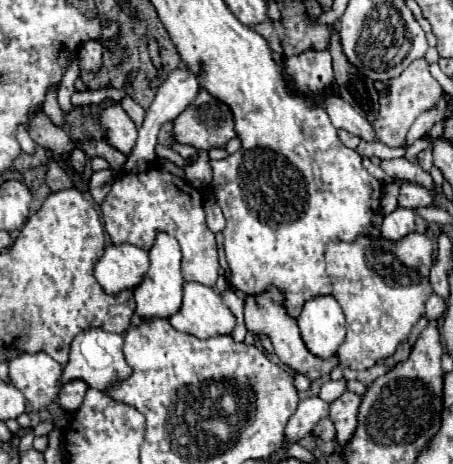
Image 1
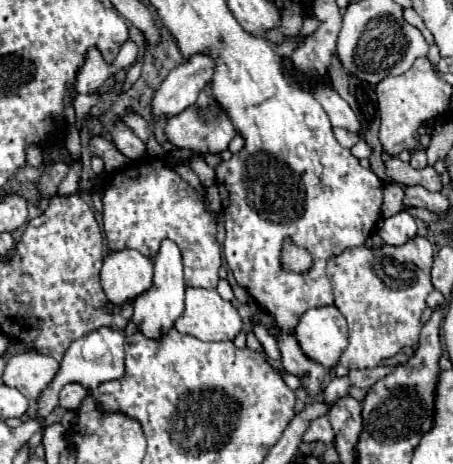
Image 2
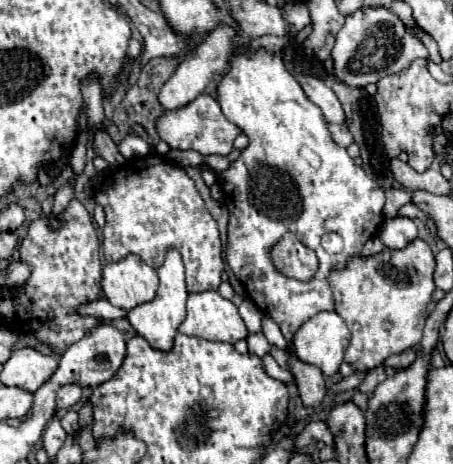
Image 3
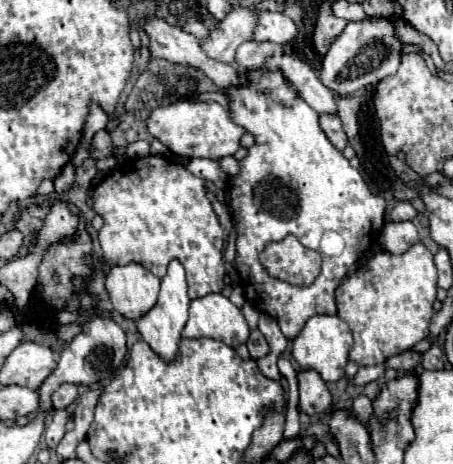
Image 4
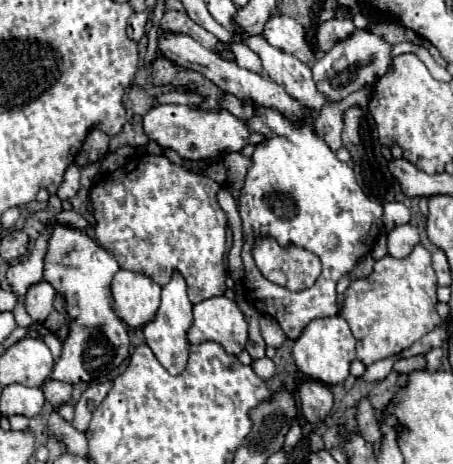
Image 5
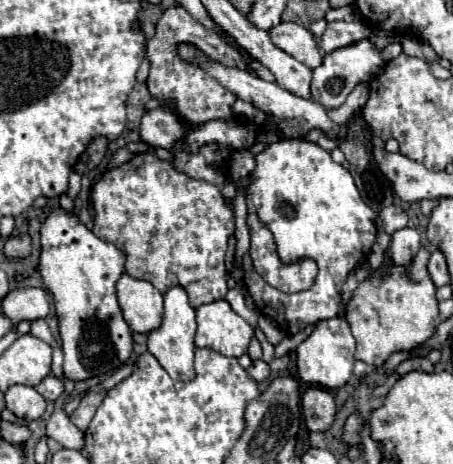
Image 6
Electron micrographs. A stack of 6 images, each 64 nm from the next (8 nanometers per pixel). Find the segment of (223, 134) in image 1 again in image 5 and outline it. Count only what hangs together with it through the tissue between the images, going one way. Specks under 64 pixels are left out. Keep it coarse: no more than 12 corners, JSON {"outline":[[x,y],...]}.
{"outline":[[154,106],[144,132],[182,158],[224,158],[248,142],[228,110]]}

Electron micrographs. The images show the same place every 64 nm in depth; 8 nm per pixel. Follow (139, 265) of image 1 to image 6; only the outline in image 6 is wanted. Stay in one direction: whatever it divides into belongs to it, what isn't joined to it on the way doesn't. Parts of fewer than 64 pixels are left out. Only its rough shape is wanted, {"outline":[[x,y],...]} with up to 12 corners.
{"outline":[[124,272],[116,282],[132,332],[160,324],[164,300],[150,282]]}

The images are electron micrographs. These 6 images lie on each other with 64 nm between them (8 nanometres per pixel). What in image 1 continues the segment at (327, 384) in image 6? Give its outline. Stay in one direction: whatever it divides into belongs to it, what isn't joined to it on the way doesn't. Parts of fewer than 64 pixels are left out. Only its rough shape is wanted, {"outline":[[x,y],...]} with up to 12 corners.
{"outline":[[332,294],[306,300],[298,324],[316,356],[334,356],[344,314]]}

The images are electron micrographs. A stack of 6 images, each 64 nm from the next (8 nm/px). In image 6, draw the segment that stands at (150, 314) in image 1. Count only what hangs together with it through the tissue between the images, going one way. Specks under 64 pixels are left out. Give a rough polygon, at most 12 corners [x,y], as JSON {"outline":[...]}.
{"outline":[[182,286],[164,292],[162,324],[148,352],[172,376],[192,380],[194,308]]}

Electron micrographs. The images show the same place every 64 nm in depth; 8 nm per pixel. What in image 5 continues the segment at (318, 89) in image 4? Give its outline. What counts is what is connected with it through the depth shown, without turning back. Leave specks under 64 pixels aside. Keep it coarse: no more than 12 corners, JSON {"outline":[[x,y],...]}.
{"outline":[[262,36],[244,42],[292,98],[316,112],[328,98],[308,64],[272,48]]}

